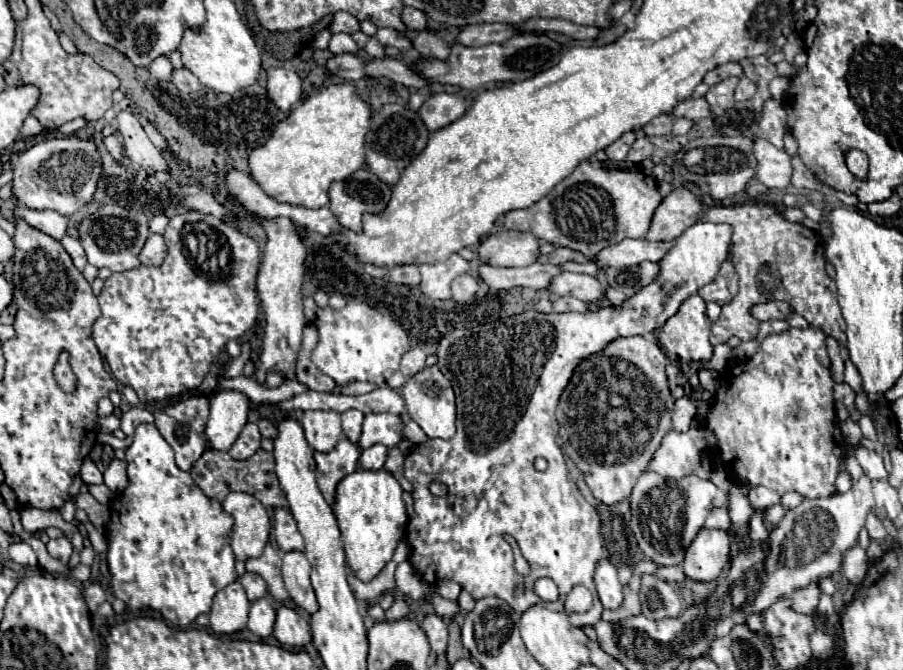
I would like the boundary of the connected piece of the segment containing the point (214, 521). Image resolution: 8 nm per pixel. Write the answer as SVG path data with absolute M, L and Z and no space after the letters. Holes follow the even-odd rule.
M139 425L135 429L135 437L133 437L133 443L125 449L125 459L127 459L127 475L129 475L129 487L113 499L111 503L111 519L109 519L109 525L107 525L107 541L109 541L109 549L107 549L107 565L109 565L109 573L111 573L111 589L113 589L113 595L117 599L121 599L123 603L127 603L131 609L143 609L143 607L149 607L157 613L163 615L163 619L167 623L171 623L173 627L179 627L179 629L185 629L189 627L201 613L209 613L211 609L211 601L215 597L217 591L221 591L223 587L227 587L229 583L233 583L235 579L239 579L235 575L235 557L233 557L233 551L229 547L229 533L231 533L231 527L233 527L233 519L223 511L221 503L209 499L191 479L189 473L181 471L177 465L175 465L175 459L173 459L173 449L169 447L169 443L161 437L161 433L157 431L155 425ZM179 559L181 565L177 567L173 561Z

